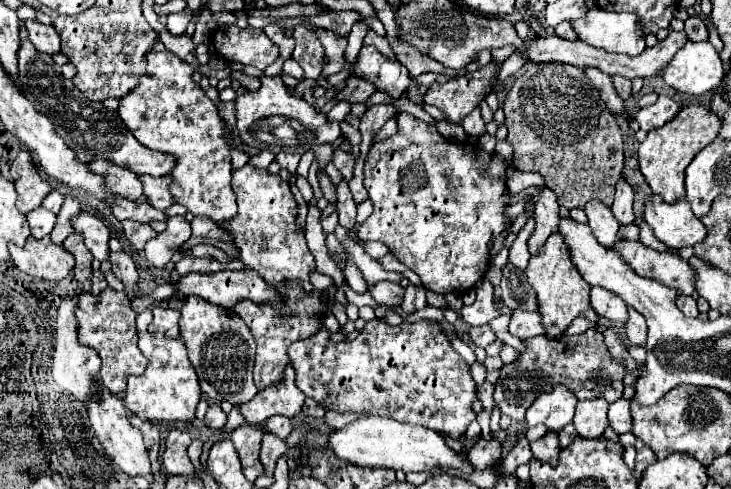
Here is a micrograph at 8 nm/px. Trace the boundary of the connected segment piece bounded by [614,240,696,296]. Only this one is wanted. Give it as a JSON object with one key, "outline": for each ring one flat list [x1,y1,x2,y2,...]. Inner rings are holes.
{"outline":[[630,240,616,242,614,250,618,250,624,256,624,260,628,260,628,264,632,264,636,274,658,280,660,284,680,290,682,294,688,296,694,292,696,272,678,254,656,252,640,242,630,242]]}

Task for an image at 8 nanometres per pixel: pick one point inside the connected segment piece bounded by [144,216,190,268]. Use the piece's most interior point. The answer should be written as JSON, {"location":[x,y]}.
{"location":[159,251]}

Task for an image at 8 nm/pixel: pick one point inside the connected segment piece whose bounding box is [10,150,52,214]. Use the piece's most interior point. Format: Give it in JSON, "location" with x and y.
{"location":[32,188]}

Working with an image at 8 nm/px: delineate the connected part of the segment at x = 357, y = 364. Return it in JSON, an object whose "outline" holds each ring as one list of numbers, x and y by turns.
{"outline":[[372,320,366,322,358,338,338,344,330,340,330,332,322,324,314,336,308,336,292,344,288,354,292,366,296,368,296,386,326,410,372,414,394,418,398,422,410,422,414,417,424,418,424,426,440,430,452,440,460,440,468,424,476,420,472,404,478,402,478,396,476,384,470,376,470,366,464,362,460,354,456,354,436,320,412,322,406,328,390,326,384,320]]}

